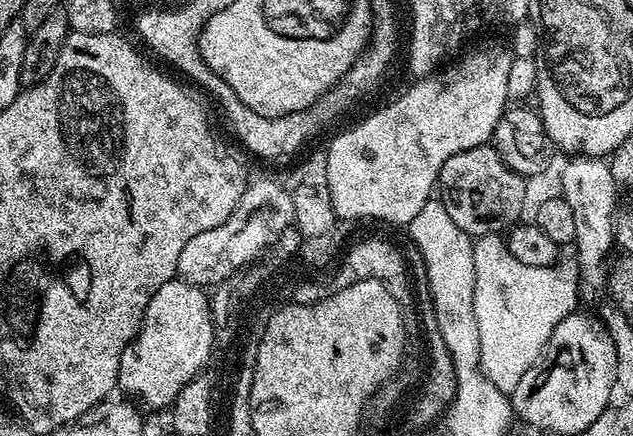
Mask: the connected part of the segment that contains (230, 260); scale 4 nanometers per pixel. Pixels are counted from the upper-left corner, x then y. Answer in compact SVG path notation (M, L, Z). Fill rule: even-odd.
M258 182L247 185L244 196L240 196L238 209L233 218L220 228L208 228L208 232L200 232L200 236L192 236L178 257L176 274L181 281L190 282L193 286L214 288L219 282L237 274L255 260L262 258L267 248L273 247L282 234L282 230L295 221L294 199L289 189L281 190L274 182Z

